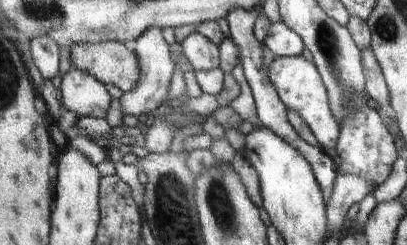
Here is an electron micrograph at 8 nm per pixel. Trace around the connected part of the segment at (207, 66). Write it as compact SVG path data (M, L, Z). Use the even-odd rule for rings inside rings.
M199 32L188 35L181 45L184 57L194 71L210 71L219 67L219 46Z

